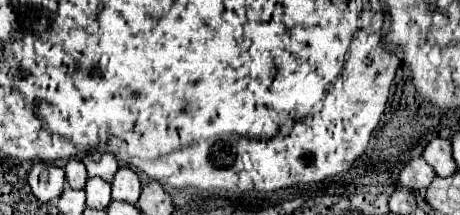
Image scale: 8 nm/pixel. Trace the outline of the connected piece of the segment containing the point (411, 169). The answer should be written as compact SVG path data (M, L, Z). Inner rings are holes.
M424 158L410 160L400 172L400 184L414 192L426 190L434 178L436 178L436 172L432 172L432 166L428 166Z

